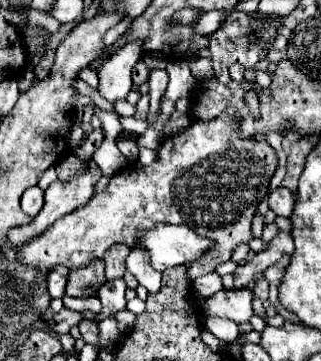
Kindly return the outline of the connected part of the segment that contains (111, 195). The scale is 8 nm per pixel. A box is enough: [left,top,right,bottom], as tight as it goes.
[21,108,279,280]

